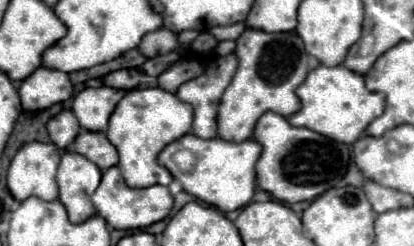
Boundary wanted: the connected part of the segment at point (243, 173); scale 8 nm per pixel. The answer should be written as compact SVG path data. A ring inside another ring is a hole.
M185 134L183 138L171 142L161 154L159 164L165 166L175 180L179 180L185 188L185 192L193 194L201 202L219 208L221 212L231 212L237 208L243 208L251 202L255 194L255 172L253 164L257 164L257 156L261 156L261 144L257 140L245 140L245 142L227 142L221 138L201 140L199 136ZM179 150L189 150L195 156L195 166L191 172L183 172L181 166L173 160L173 154Z

